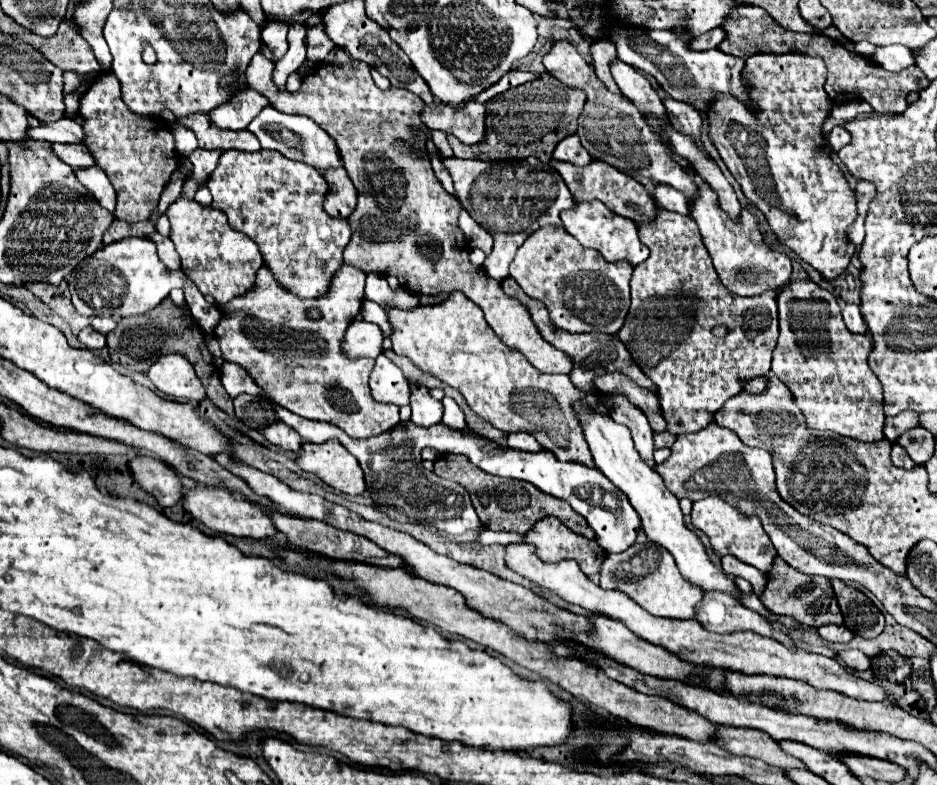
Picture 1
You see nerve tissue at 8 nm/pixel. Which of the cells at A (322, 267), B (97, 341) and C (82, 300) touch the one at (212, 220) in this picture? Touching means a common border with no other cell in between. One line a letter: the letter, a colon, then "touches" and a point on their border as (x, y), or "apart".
A: touches (240, 231)
B: apart
C: touches (192, 282)

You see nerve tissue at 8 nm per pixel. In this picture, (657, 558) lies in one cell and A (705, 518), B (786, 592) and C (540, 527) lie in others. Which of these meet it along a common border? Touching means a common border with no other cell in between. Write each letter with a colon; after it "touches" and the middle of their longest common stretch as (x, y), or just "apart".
A: apart
B: apart
C: touches (603, 562)

